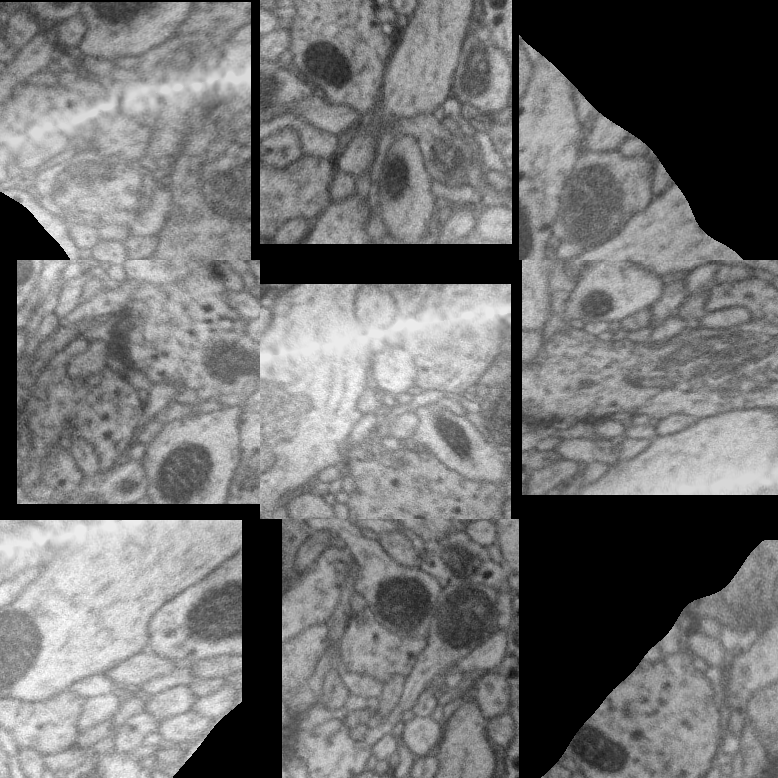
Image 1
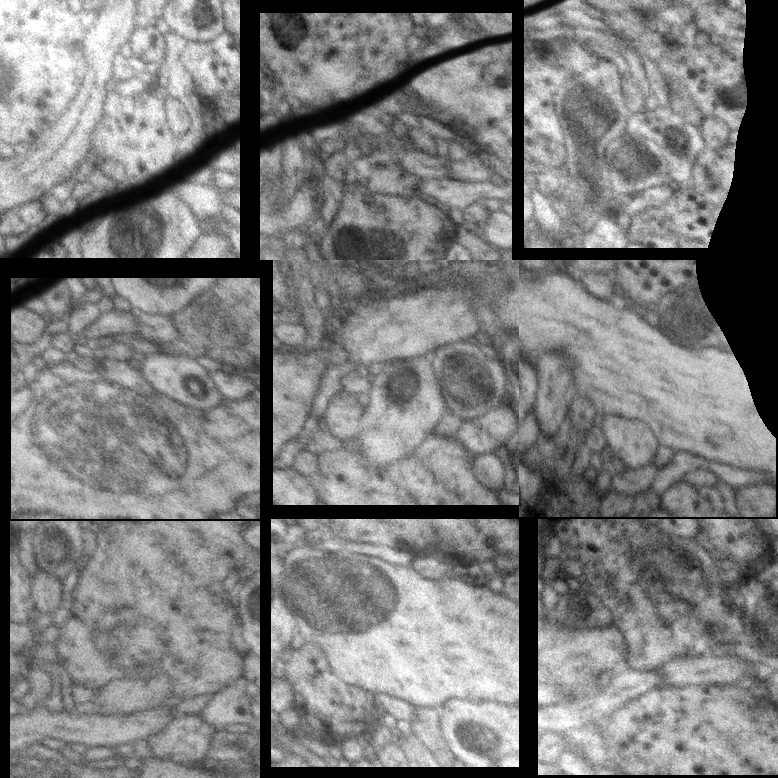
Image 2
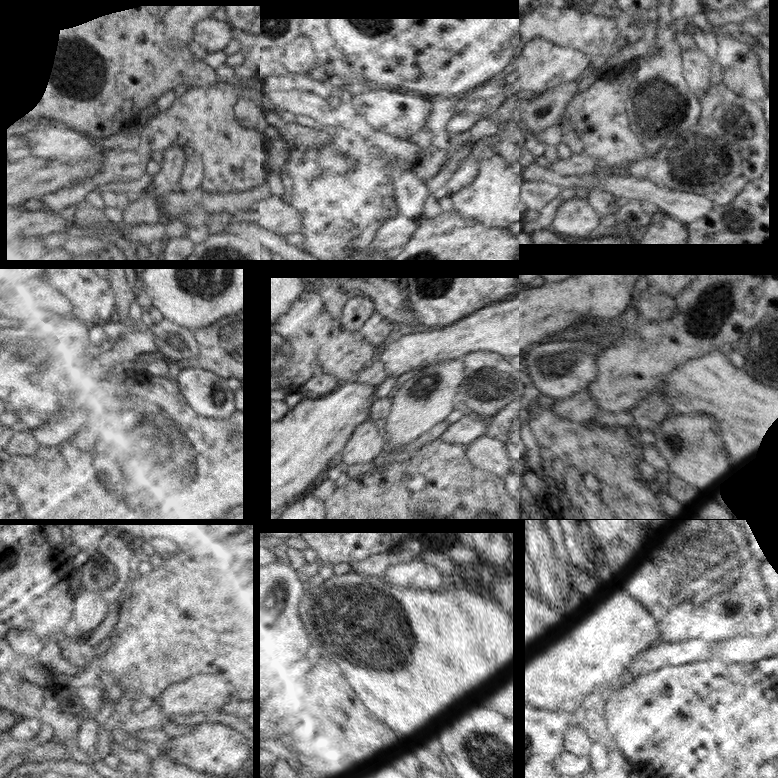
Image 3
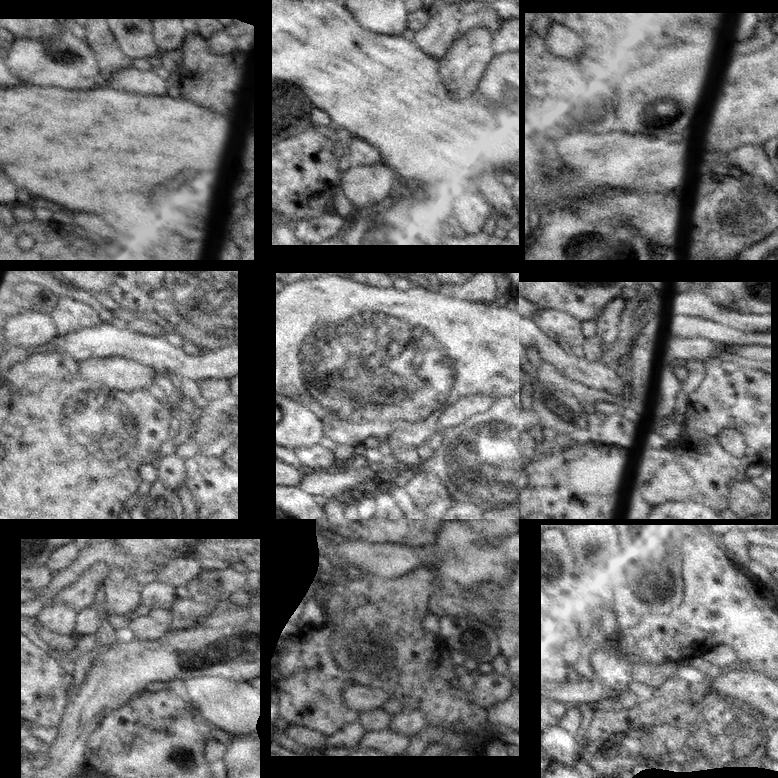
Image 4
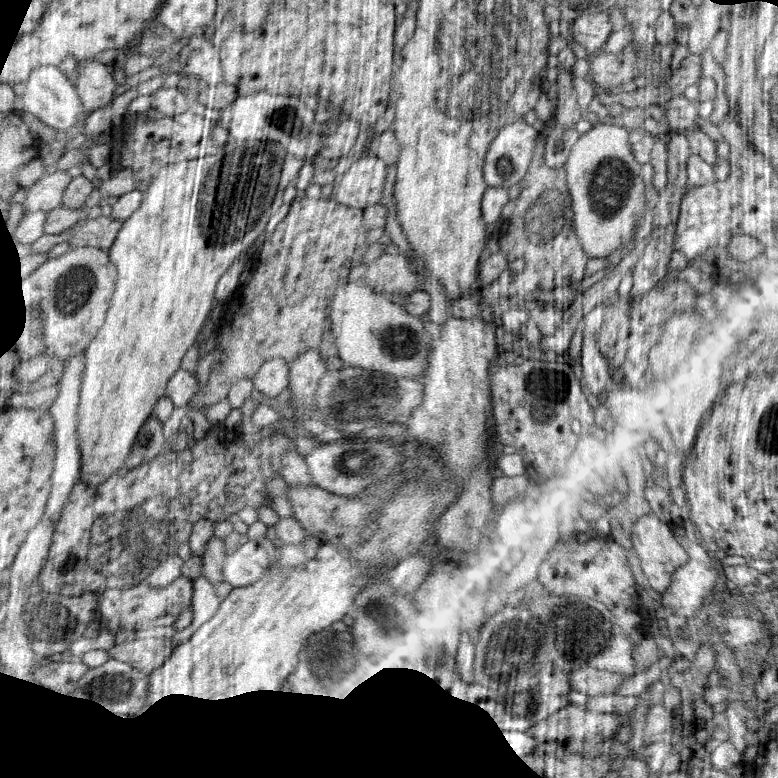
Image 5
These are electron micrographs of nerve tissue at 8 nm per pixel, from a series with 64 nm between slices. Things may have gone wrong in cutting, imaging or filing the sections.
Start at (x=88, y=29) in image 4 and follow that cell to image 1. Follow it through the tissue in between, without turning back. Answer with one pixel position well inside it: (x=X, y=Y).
(x=141, y=667)

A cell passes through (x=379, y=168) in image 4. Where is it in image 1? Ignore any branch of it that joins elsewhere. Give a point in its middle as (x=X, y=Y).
(x=492, y=693)

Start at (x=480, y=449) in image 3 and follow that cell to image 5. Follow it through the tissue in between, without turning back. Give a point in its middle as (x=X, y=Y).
(x=269, y=381)

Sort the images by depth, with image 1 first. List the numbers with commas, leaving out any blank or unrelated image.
1, 3, 5, 2, 4

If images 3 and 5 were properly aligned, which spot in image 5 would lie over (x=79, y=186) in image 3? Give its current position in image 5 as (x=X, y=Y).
(x=726, y=63)

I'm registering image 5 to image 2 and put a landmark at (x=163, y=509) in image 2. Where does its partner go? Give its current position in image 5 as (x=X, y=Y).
(x=411, y=69)

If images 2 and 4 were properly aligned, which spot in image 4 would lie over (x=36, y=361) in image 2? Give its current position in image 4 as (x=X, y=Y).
(x=422, y=450)

